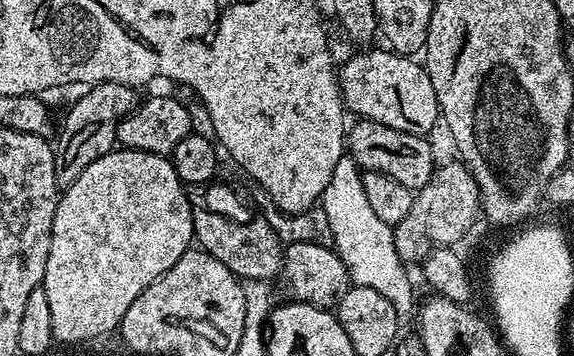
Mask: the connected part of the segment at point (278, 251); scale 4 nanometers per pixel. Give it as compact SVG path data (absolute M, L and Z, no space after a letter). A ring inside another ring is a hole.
M198 203L192 208L192 223L197 248L220 259L220 263L224 263L224 267L228 267L228 271L232 271L235 277L242 281L273 282L281 274L284 245L283 242L278 242L278 237L268 222L253 219L235 225Z

